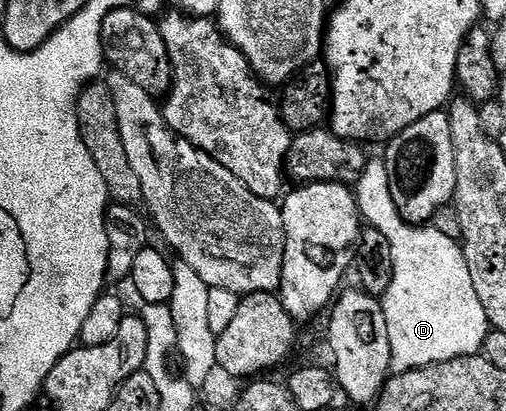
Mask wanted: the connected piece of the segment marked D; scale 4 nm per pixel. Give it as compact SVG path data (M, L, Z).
M370 157L363 176L355 183L357 208L368 225L374 226L391 244L393 279L381 307L391 340L391 370L402 374L447 360L480 354L490 324L483 303L471 284L464 249L456 237L436 230L436 225L411 226L401 219L391 200L391 184L384 157Z

